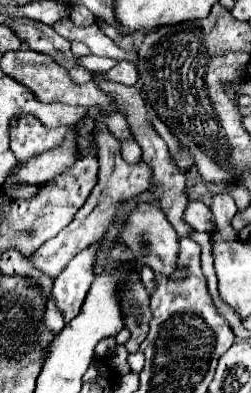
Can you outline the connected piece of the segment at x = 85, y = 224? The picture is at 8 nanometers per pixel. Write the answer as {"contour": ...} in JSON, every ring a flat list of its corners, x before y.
{"contour":[[105,124,95,126,95,142,97,142,97,152,99,152,97,186,89,194,87,202,81,206,81,210,75,214,73,222,67,228,63,228,63,232,59,232,55,238,47,240,35,254,29,256,29,262,51,280,55,280,63,272,63,268,69,264,69,260,73,256,77,256,83,248,97,242,105,234,109,224,117,220,117,206,121,202,133,200,135,196,139,196,141,192,145,192,149,188,149,178,151,178,149,166,145,162,141,162,137,166,129,166,121,158,121,142,109,132,109,128]]}

